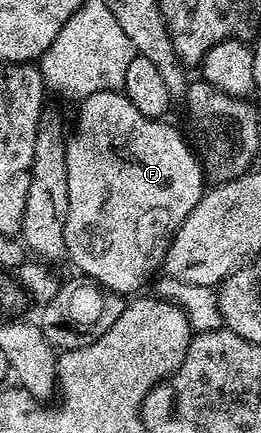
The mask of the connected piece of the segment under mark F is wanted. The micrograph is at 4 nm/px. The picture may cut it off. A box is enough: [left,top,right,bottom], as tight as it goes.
[65,90,205,296]

